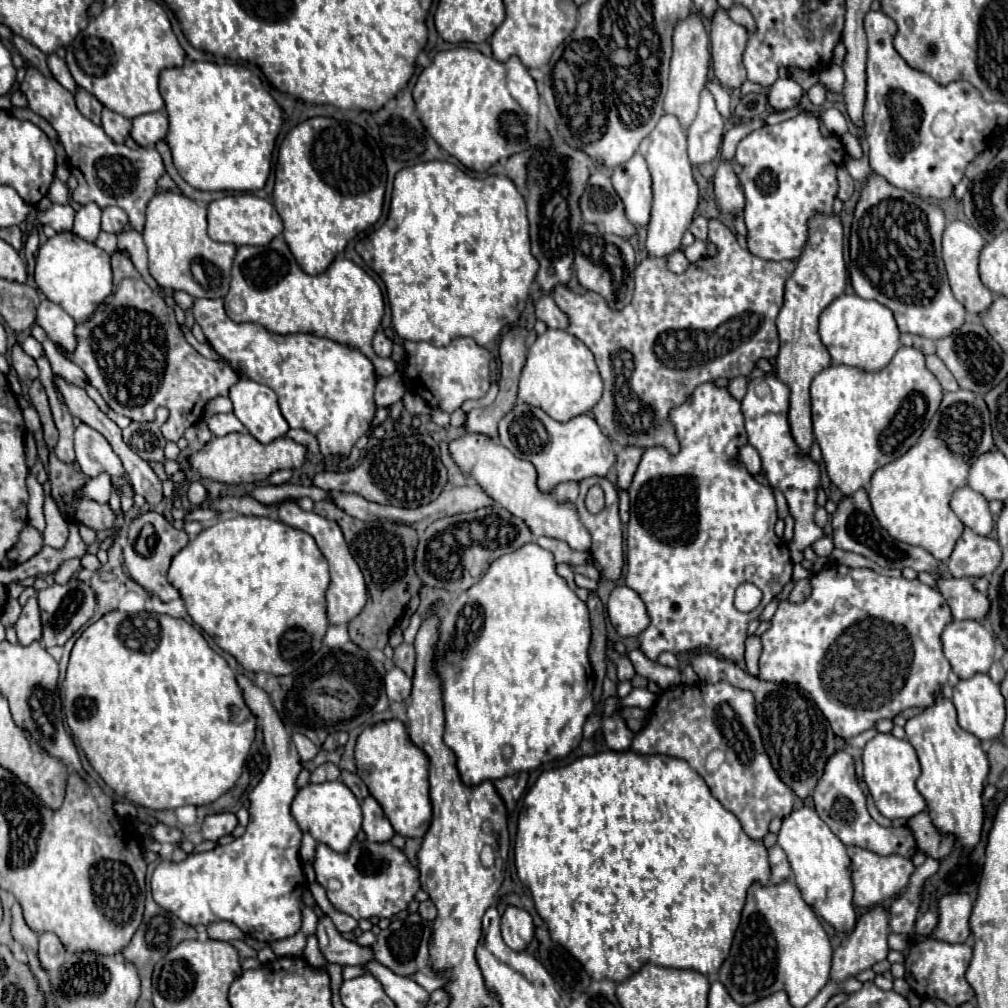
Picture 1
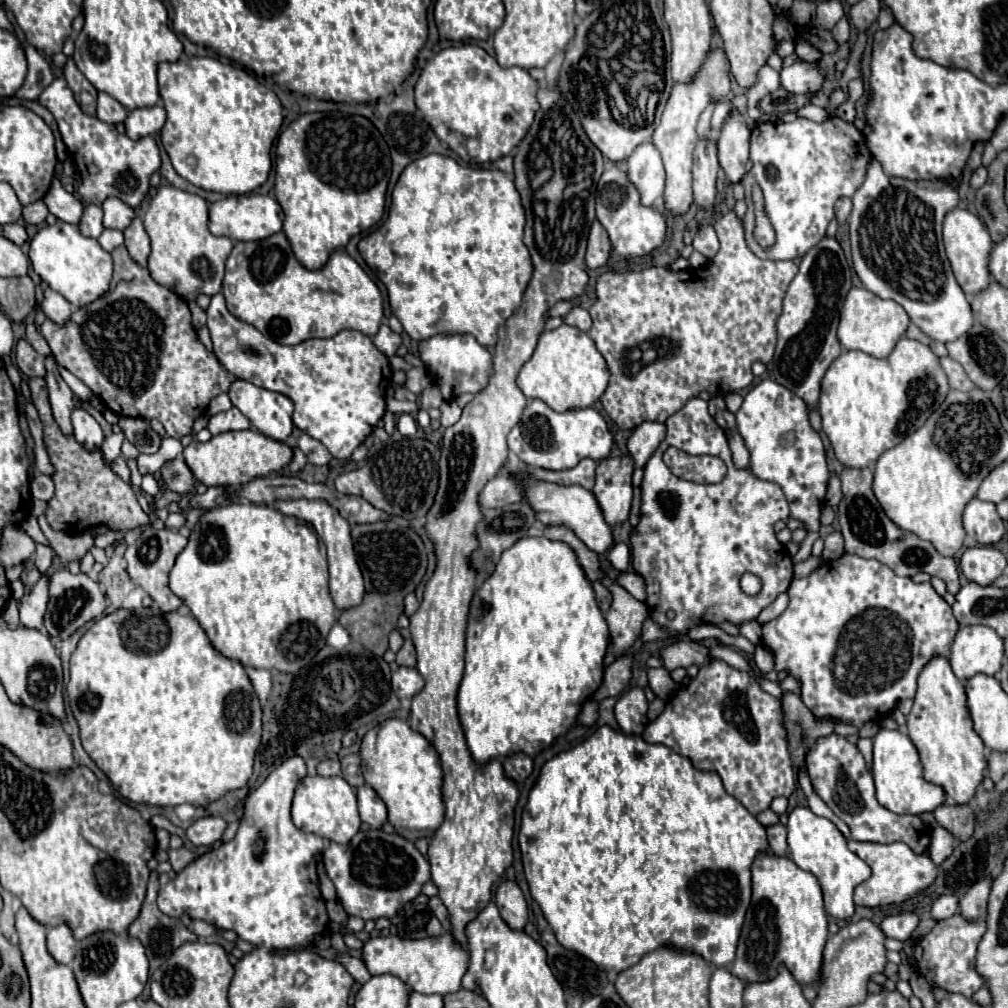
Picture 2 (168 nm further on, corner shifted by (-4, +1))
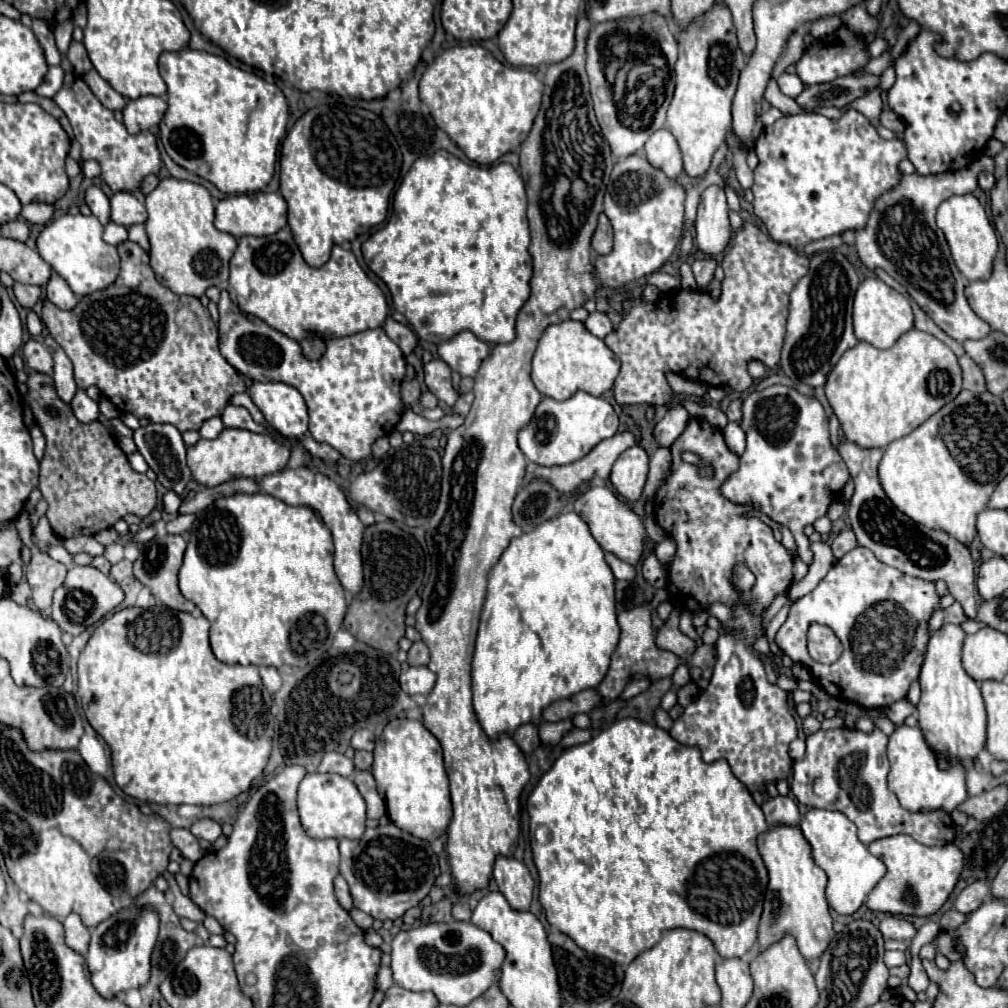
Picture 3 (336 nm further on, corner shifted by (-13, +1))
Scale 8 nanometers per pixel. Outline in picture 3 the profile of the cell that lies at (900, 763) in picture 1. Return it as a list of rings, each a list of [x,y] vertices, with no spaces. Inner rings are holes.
[[[901,725],[893,731],[887,743],[887,759],[891,765],[889,771],[889,789],[897,795],[899,803],[907,811],[935,811],[943,809],[951,813],[957,805],[967,799],[965,791],[965,771],[961,765],[953,765],[951,769],[939,769],[935,753],[927,747],[923,733],[919,727]]]

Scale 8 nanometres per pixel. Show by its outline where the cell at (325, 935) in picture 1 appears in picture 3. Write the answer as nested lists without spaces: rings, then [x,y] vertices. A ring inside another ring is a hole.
[[[451,921],[451,923],[433,923],[421,925],[411,931],[401,931],[391,941],[391,971],[397,985],[409,991],[431,991],[439,999],[439,1003],[467,1007],[473,999],[487,991],[497,981],[499,963],[503,963],[503,947],[499,947],[493,937],[475,927],[473,923],[465,921]]]

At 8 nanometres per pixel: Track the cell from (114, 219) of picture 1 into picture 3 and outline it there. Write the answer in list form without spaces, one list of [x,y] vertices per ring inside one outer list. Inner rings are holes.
[[[119,191],[111,197],[111,221],[125,227],[145,223],[147,209],[137,197],[133,197],[133,193]]]

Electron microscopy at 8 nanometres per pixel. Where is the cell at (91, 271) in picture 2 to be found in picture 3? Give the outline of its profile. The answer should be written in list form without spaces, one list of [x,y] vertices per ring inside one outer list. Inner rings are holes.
[[[63,215],[43,227],[37,237],[39,255],[51,265],[51,269],[67,281],[75,295],[89,295],[107,289],[119,275],[120,257],[117,247],[103,241],[103,225],[95,215]]]

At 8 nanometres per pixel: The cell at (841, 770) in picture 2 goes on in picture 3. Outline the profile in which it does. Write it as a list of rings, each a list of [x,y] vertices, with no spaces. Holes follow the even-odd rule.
[[[833,729],[833,731],[817,731],[815,735],[807,737],[807,753],[803,761],[795,761],[793,765],[793,781],[791,791],[797,797],[799,803],[807,807],[819,807],[827,811],[841,811],[845,813],[859,829],[859,841],[869,845],[871,841],[891,837],[891,835],[909,835],[915,841],[923,845],[947,845],[955,837],[955,823],[949,813],[945,811],[929,811],[929,813],[911,813],[899,807],[897,797],[887,789],[887,735],[883,735],[879,729],[875,729],[871,735],[861,733],[857,729]]]

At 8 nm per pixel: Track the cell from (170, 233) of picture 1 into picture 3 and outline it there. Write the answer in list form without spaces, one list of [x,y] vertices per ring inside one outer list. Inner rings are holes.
[[[175,177],[161,179],[159,187],[145,197],[145,207],[149,213],[145,227],[147,227],[147,235],[151,241],[151,251],[149,251],[151,267],[161,285],[169,287],[177,295],[193,295],[193,297],[201,297],[209,287],[225,287],[227,285],[229,261],[235,253],[237,239],[233,235],[219,231],[213,225],[215,205],[213,205],[211,193],[203,185],[197,185],[191,181],[181,181]]]

